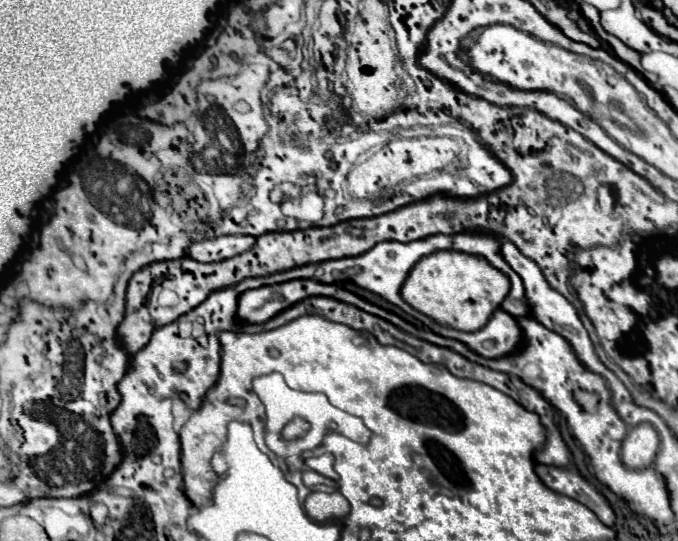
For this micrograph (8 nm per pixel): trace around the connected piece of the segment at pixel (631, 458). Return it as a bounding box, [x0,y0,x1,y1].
[622,422,658,468]

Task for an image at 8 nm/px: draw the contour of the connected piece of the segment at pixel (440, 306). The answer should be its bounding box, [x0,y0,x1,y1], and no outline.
[402,250,510,332]

